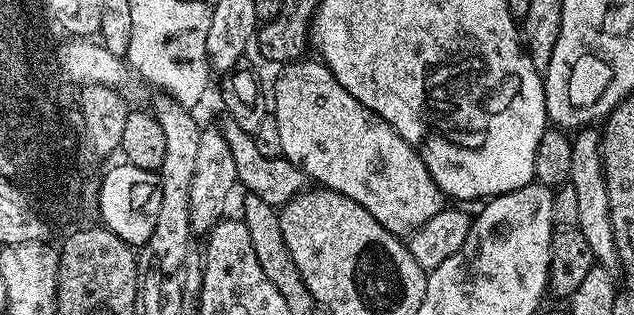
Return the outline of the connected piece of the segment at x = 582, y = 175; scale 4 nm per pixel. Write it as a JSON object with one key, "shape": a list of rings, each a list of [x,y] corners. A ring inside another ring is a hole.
{"shape":[[[586,127],[572,138],[571,175],[568,184],[575,187],[579,206],[579,219],[576,228],[580,229],[583,239],[591,246],[593,260],[598,266],[613,271],[618,268],[615,231],[611,227],[611,203],[607,199],[605,182],[605,161],[601,157],[601,133],[596,128]]]}

